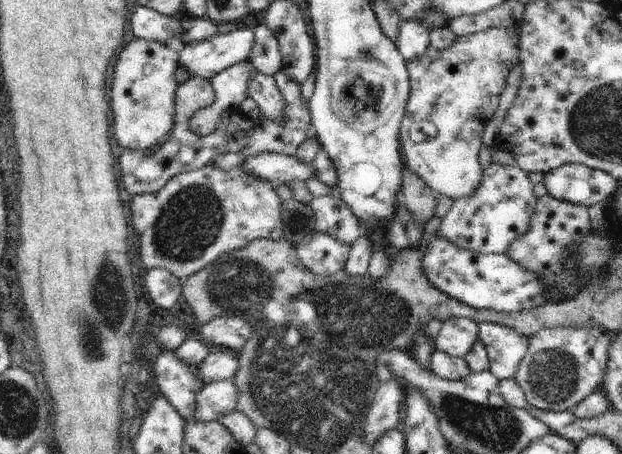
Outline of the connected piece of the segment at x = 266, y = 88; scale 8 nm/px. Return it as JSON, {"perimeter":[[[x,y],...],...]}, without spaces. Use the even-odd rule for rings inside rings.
{"perimeter":[[[255,71],[248,82],[248,96],[259,105],[263,116],[274,121],[284,117],[285,101],[273,76]]]}

